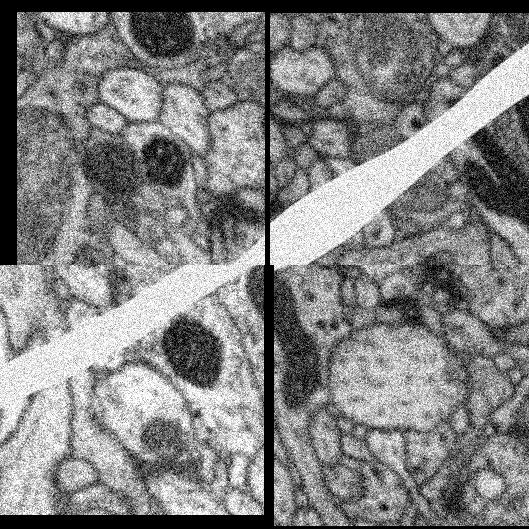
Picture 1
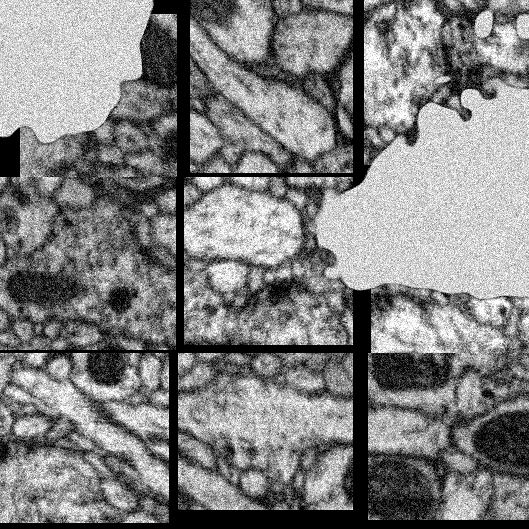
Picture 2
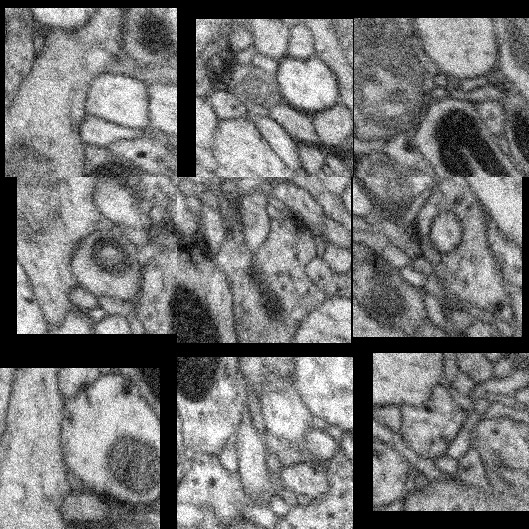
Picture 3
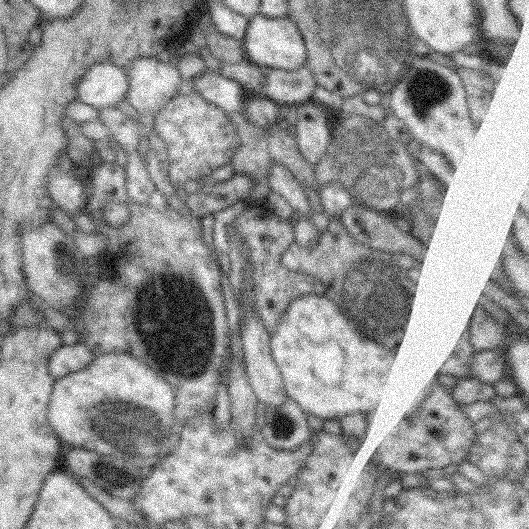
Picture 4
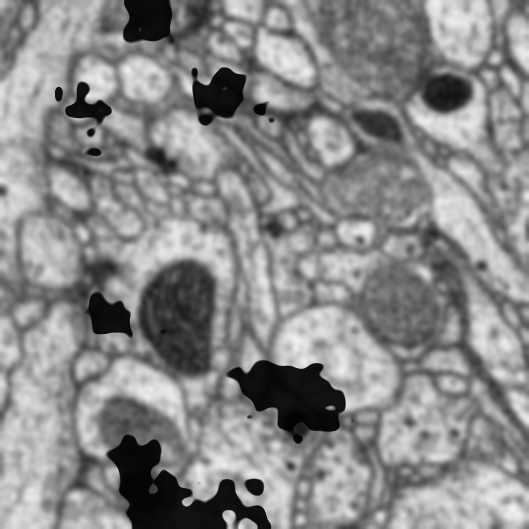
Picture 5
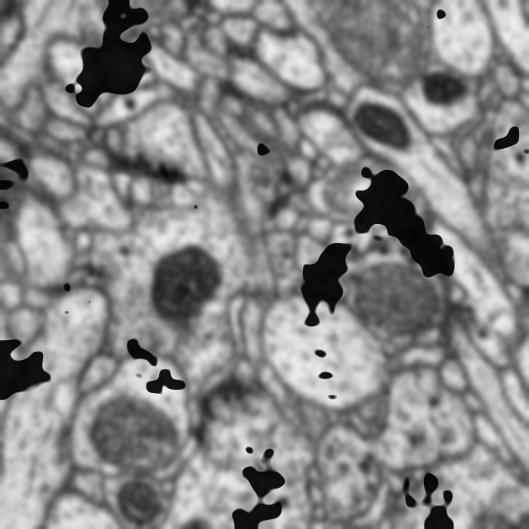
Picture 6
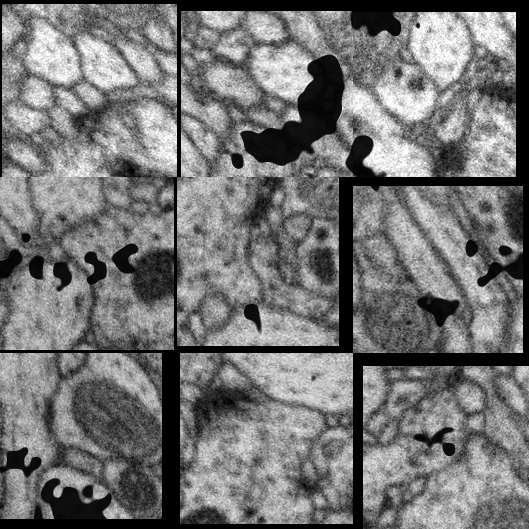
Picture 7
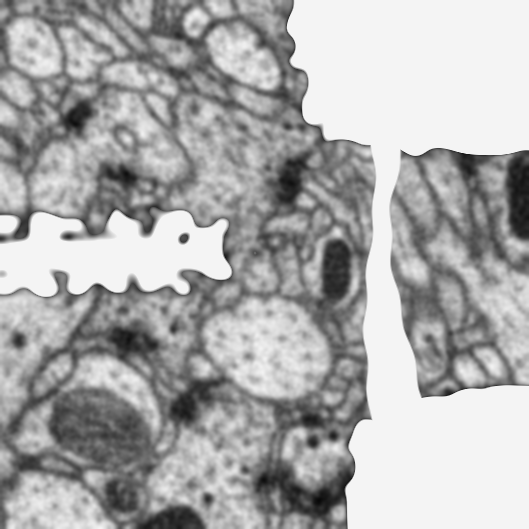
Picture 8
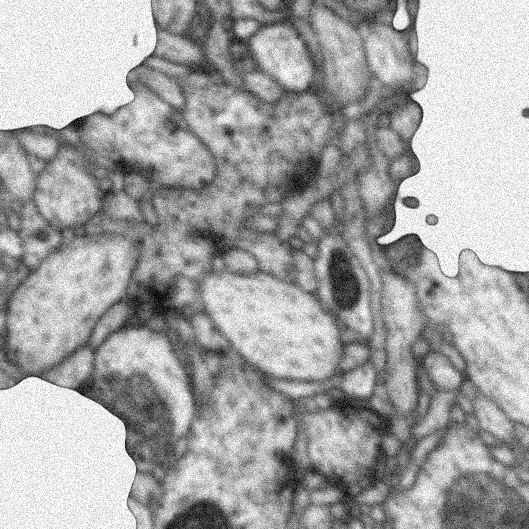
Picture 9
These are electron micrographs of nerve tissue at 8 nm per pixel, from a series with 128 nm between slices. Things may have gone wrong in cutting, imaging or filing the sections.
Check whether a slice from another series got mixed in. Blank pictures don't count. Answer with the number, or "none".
2

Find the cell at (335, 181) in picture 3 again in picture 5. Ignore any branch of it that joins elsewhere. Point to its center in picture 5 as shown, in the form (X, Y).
(335, 144)

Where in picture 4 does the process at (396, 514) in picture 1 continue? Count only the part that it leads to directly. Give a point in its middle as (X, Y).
(331, 486)

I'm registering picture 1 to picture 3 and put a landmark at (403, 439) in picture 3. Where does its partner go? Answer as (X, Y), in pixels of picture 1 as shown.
(399, 461)

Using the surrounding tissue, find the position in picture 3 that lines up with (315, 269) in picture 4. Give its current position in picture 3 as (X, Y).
(335, 277)

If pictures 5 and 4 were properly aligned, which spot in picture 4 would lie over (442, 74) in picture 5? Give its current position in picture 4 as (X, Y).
(420, 64)

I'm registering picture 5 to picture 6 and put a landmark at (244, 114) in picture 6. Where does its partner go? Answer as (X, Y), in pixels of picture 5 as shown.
(245, 113)

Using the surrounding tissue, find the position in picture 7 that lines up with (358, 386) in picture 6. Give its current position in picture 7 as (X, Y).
(373, 414)

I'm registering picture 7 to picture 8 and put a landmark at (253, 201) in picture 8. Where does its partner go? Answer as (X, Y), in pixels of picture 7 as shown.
(243, 199)

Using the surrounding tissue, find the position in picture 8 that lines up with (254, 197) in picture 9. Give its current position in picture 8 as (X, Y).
(249, 202)

